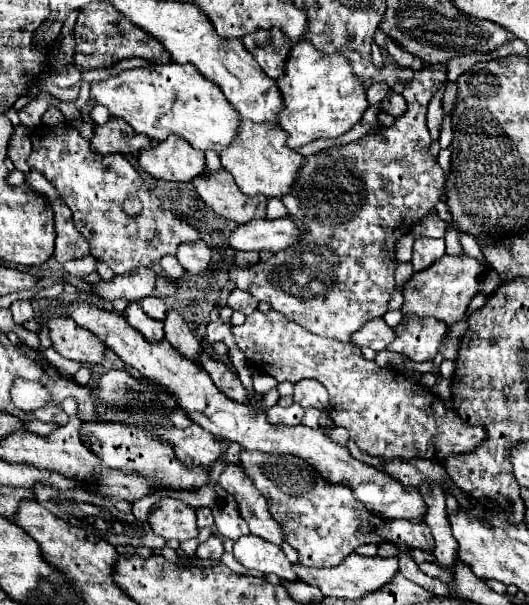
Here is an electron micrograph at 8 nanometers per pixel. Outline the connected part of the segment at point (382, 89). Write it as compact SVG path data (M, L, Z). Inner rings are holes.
M372 84L372 86L368 88L368 102L370 102L370 104L380 102L382 96L386 96L388 90L390 90L390 88L386 88L386 84Z

